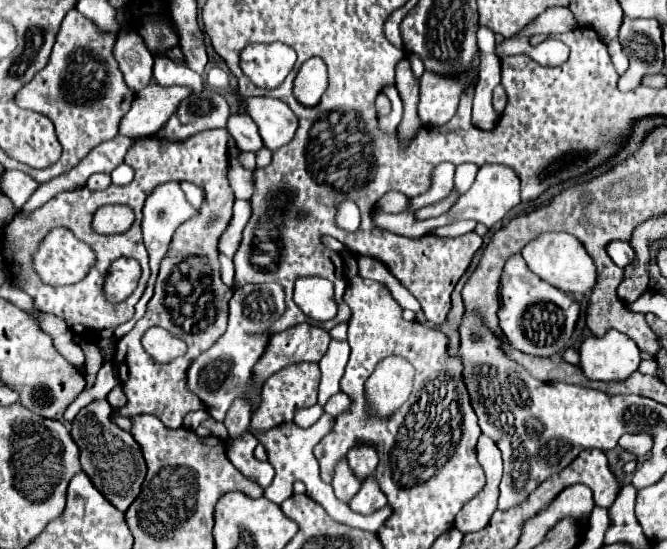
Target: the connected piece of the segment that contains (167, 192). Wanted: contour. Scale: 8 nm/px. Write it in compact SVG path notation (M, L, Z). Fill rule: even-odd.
M176 181L158 185L158 189L154 189L154 193L146 199L146 203L144 203L142 209L142 233L144 233L146 251L148 251L148 255L150 255L152 275L150 275L150 281L148 281L148 287L146 287L142 299L140 299L138 305L136 305L136 315L134 315L128 323L120 325L120 327L114 331L116 337L122 337L124 331L130 331L130 329L134 327L134 323L140 319L140 315L146 311L146 303L150 301L150 297L152 297L152 293L154 293L154 281L156 281L156 277L158 277L158 267L160 267L162 259L164 259L166 253L168 253L168 245L170 245L170 241L172 241L172 235L176 233L176 229L178 229L182 223L186 223L188 219L192 219L192 217L196 215L196 211L202 207L202 201L204 201L204 191L202 191L198 185L192 185L192 183L186 183L186 181L182 183L182 189L180 183ZM186 199L188 199L190 203L188 203Z

